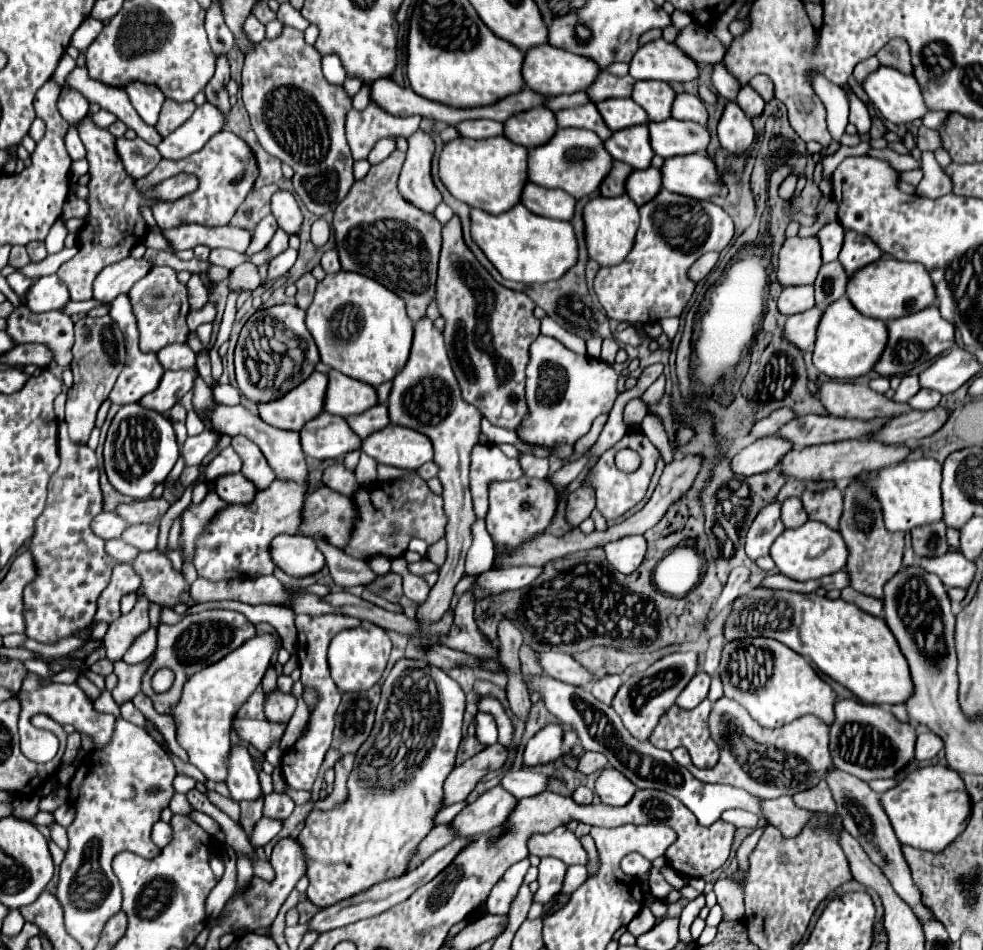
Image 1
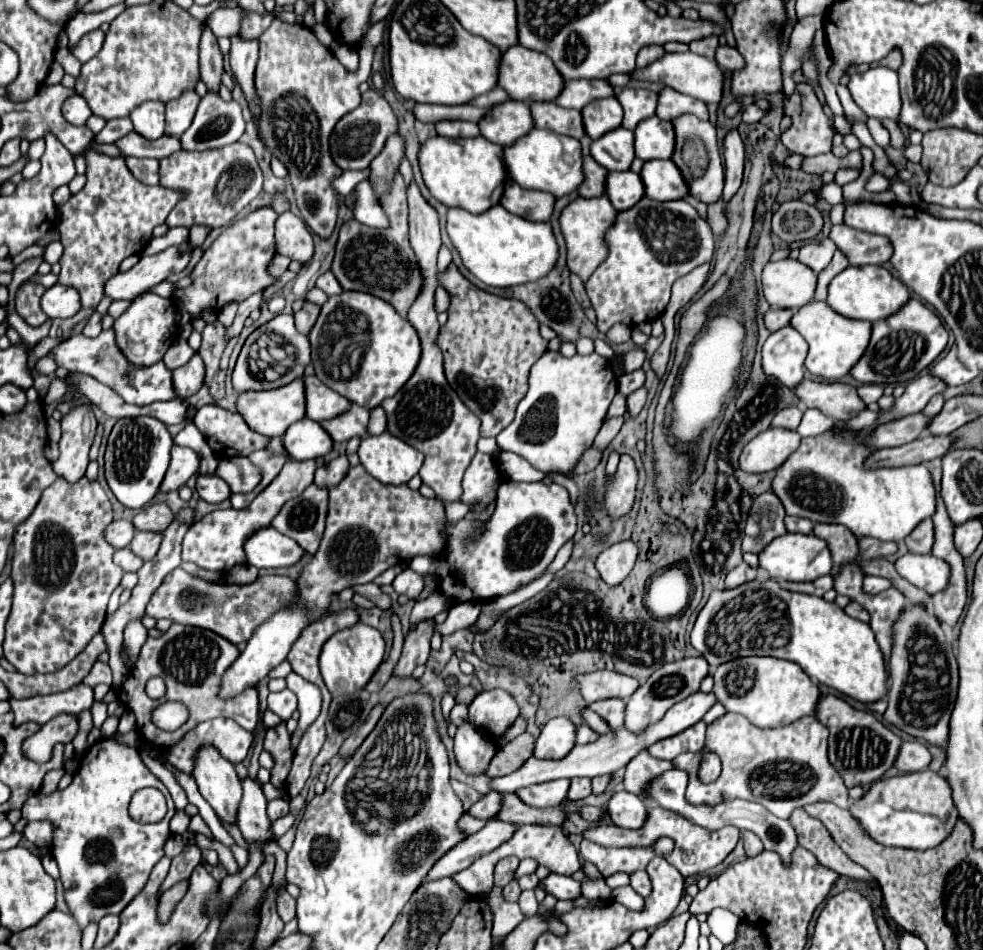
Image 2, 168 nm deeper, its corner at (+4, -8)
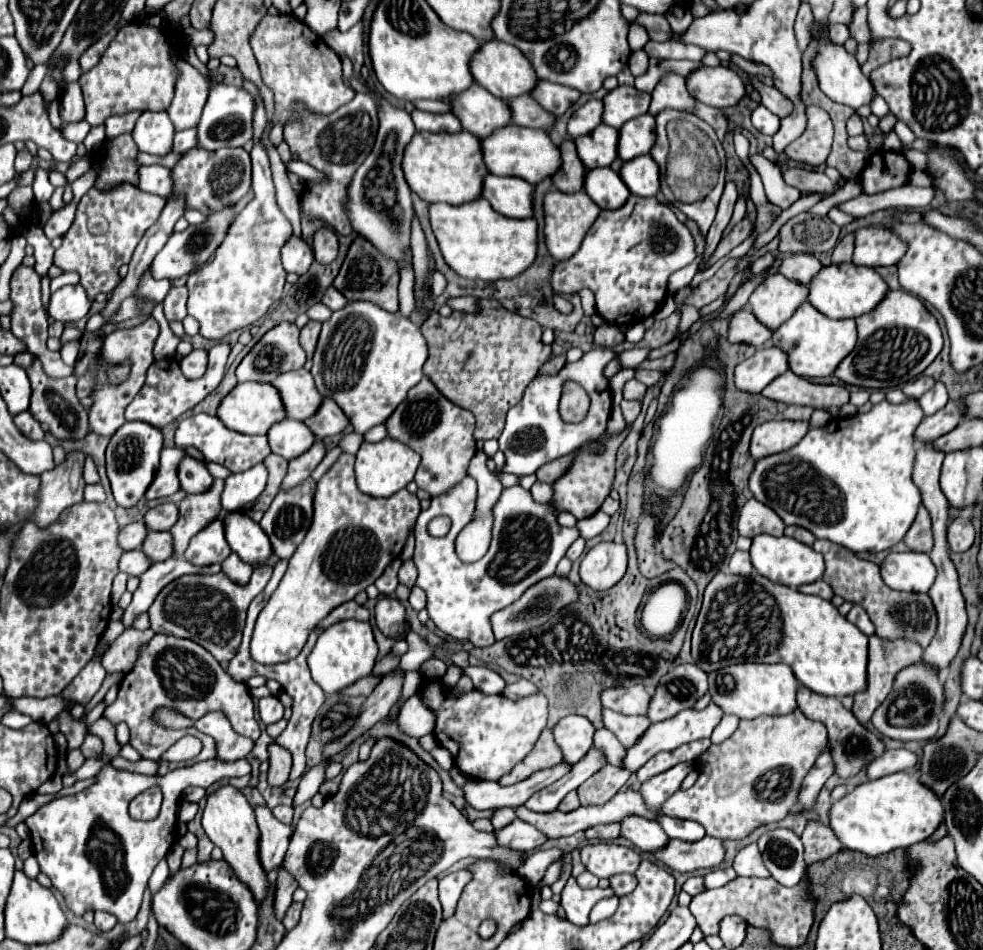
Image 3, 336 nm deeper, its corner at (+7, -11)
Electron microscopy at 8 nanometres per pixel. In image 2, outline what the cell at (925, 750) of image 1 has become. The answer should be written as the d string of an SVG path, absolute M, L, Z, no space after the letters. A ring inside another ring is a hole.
M904 742L896 760L896 768L902 772L916 772L916 770L926 770L930 764L930 752L922 742Z

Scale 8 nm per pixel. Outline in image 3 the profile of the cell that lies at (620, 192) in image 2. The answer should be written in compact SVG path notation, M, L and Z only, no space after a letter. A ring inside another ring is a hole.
M601 167L601 169L585 171L583 191L601 209L621 207L627 201L627 195L631 195L631 191L627 189L627 185L619 177L619 173L613 171L611 167Z

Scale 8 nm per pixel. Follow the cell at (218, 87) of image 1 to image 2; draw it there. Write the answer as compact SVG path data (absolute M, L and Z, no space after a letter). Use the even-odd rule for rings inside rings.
M204 24L204 32L202 32L202 40L200 40L200 76L202 76L202 82L206 84L208 92L220 90L222 74L224 74L224 54L218 48L216 36Z

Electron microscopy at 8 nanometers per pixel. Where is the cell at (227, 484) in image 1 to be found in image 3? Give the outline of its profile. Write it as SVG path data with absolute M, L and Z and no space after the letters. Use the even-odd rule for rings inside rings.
M183 455L177 467L177 477L179 477L179 487L185 493L203 493L213 483L213 477L207 471L205 463L189 455Z

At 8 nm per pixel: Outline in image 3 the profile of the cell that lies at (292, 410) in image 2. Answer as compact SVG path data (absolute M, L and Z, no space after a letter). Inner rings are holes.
M245 381L237 383L229 395L221 401L217 409L217 417L227 429L233 429L237 433L251 433L251 435L265 435L269 427L281 419L285 419L283 403L279 399L279 391L271 387L269 383L259 383L259 381Z

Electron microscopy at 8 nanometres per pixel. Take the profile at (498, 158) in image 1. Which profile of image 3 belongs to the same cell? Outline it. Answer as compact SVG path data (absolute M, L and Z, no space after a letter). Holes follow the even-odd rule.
M417 131L413 135L413 139L409 141L409 145L405 147L401 165L403 165L403 173L405 173L405 181L407 181L409 189L413 193L417 193L427 203L443 201L443 203L449 203L449 205L463 205L463 203L469 203L469 201L473 201L481 195L483 173L477 171L477 165L483 165L481 147L479 147L479 139L471 133L467 133L467 131L459 131L459 133Z

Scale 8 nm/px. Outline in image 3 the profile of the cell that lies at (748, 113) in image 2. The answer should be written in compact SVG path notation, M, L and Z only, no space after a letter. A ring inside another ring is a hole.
M759 105L753 115L751 115L753 127L765 135L775 135L779 131L779 117L775 113L771 113L767 107Z

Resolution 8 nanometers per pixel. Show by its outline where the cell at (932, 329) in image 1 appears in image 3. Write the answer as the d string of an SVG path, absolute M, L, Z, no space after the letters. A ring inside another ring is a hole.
M887 291L883 303L871 313L859 315L857 323L857 345L839 363L835 377L849 385L865 389L891 389L921 375L941 353L943 337L937 319L925 309L925 305L911 293Z

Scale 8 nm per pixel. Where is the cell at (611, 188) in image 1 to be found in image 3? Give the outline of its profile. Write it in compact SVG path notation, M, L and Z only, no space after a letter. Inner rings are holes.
M563 141L559 145L559 151L561 151L561 169L551 175L553 185L557 189L561 189L563 193L581 191L585 169L583 169L583 163L577 157L573 141Z

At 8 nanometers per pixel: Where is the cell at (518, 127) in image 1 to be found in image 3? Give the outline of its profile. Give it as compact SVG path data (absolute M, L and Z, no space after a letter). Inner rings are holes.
M477 83L451 101L451 113L461 121L461 127L475 137L487 137L493 129L511 123L507 103L493 97Z

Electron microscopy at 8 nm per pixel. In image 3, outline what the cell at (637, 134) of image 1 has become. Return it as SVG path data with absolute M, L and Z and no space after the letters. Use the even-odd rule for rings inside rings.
M597 125L591 133L575 139L577 155L587 169L593 167L609 167L617 157L617 141L619 131L607 125Z

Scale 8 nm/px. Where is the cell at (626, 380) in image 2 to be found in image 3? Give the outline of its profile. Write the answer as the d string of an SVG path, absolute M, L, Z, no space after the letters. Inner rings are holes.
M637 371L635 379L639 379L641 383L645 383L647 387L651 387L651 385L663 381L665 375L667 375L667 371Z

